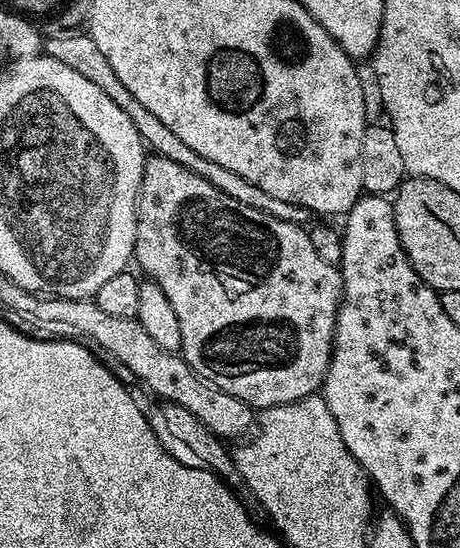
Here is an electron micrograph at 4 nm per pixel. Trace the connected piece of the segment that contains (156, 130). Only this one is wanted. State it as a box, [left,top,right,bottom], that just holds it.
[43,33,263,208]

